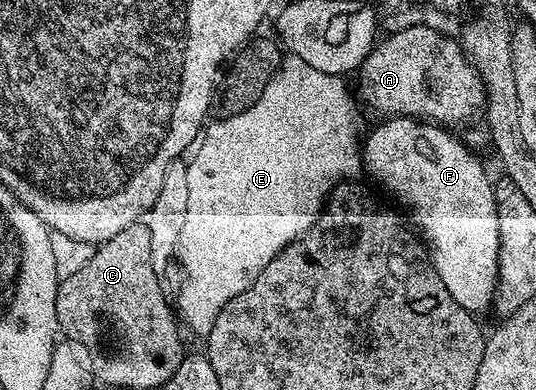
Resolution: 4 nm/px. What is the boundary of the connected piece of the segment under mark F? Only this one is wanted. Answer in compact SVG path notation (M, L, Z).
M412 116L390 117L370 132L369 139L364 139L363 166L398 202L398 207L409 209L408 217L411 222L413 217L412 225L419 231L428 249L435 272L439 272L439 280L443 280L447 292L455 296L455 304L470 312L488 311L493 293L497 290L499 264L499 220L493 195L494 183L489 182L480 160L451 134L444 125L429 120L418 120Z

